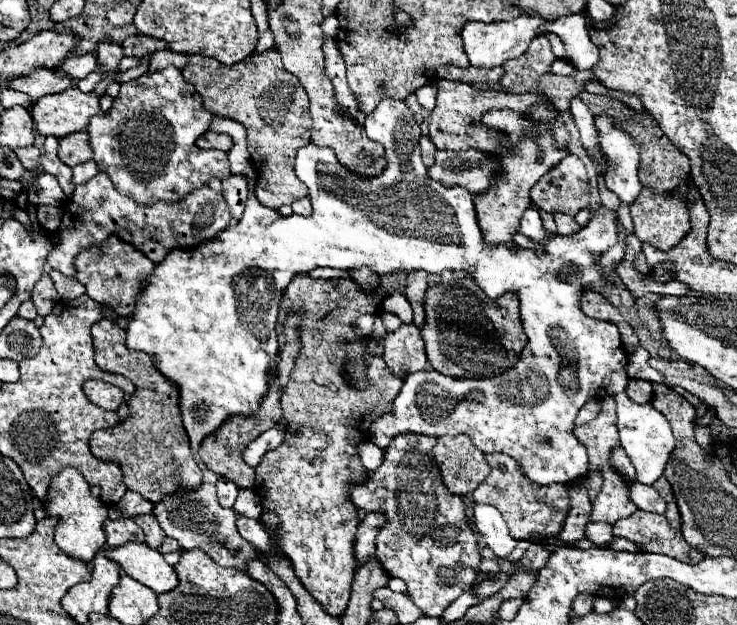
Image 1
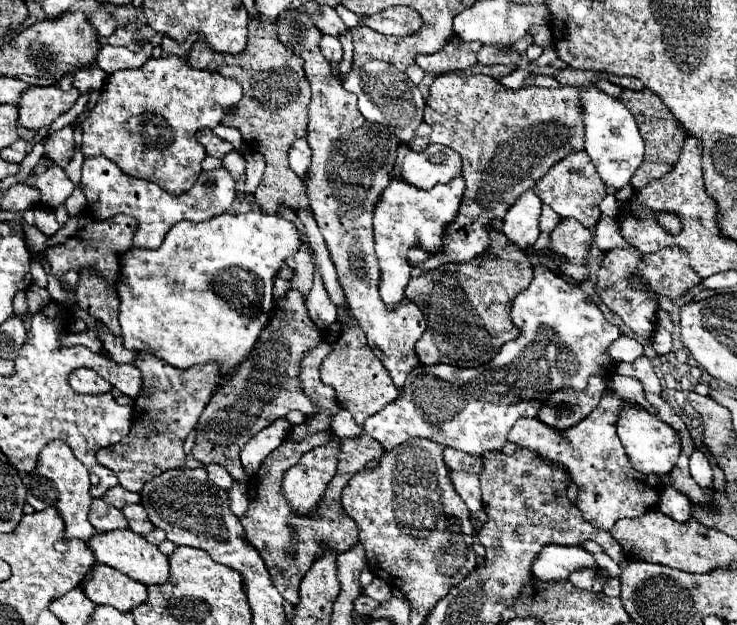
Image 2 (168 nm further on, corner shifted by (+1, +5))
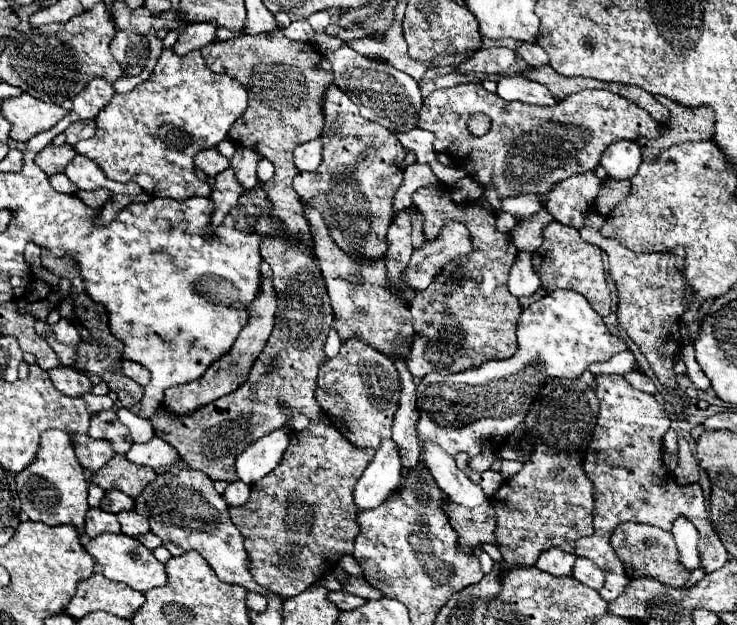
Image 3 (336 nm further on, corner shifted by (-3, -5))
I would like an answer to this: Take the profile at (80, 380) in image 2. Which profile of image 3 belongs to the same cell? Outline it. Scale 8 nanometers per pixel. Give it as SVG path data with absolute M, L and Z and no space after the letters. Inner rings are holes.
M67 366L51 368L49 378L59 392L69 394L69 396L81 396L81 394L87 394L89 388L93 388L93 384L89 382L89 378L83 372L75 368L67 368Z

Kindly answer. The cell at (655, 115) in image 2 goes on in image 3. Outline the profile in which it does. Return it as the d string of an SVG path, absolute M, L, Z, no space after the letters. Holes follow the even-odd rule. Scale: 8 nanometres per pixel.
M657 96L657 102L669 108L671 120L669 124L661 124L661 138L657 140L639 140L641 146L649 146L653 154L645 156L645 160L655 160L657 154L669 146L687 142L687 140L709 140L713 138L713 110L707 106L701 108L685 108L681 104L675 104L669 98Z

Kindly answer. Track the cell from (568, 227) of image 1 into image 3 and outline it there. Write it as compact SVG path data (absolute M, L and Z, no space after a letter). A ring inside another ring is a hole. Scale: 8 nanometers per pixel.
M539 210L527 220L519 220L515 228L511 230L513 244L517 246L519 252L535 252L535 248L541 246L541 232L545 224L553 222L553 216L545 210Z

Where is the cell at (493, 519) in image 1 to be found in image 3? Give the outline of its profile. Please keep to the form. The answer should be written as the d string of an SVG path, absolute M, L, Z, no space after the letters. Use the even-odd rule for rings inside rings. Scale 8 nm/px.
M427 442L423 446L423 462L429 468L433 480L437 482L437 486L455 502L467 506L467 508L477 508L479 504L483 504L487 498L481 492L481 488L477 488L477 484L473 484L469 480L469 476L465 476L457 466L453 456L449 456L441 446Z

